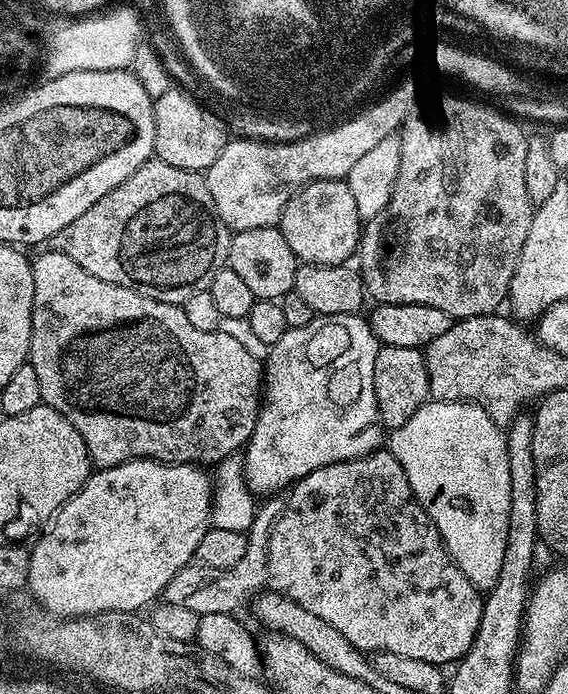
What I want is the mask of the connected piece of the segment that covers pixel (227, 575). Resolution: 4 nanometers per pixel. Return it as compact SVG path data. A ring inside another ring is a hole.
M273 494L263 501L258 508L258 522L247 529L248 545L242 562L233 568L221 568L209 574L196 566L189 566L178 570L174 578L164 588L162 596L165 603L183 606L195 613L235 613L236 608L245 604L265 589L268 582L268 543L274 522L282 514L285 497ZM260 520L260 524L259 524ZM208 575L208 576L207 576Z

